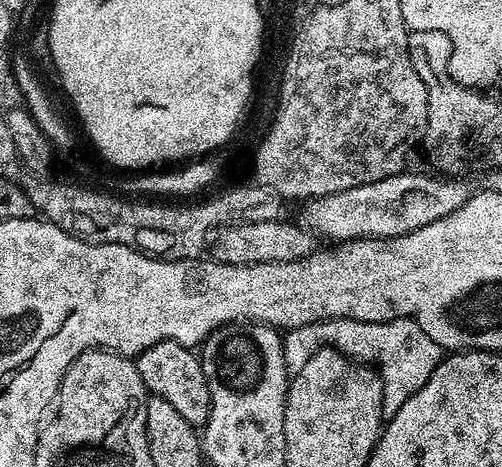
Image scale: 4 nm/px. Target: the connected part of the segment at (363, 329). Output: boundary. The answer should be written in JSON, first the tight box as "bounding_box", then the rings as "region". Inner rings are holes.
{"bounding_box":[283,318,445,415],"region":[[[330,318],[327,322],[315,322],[290,331],[283,339],[288,359],[298,354],[304,359],[312,358],[321,348],[340,350],[348,358],[364,364],[377,364],[379,377],[383,379],[383,413],[394,415],[413,392],[417,392],[433,376],[435,369],[445,357],[443,347],[437,344],[412,318],[398,318],[392,322],[362,322],[352,318]]]}

